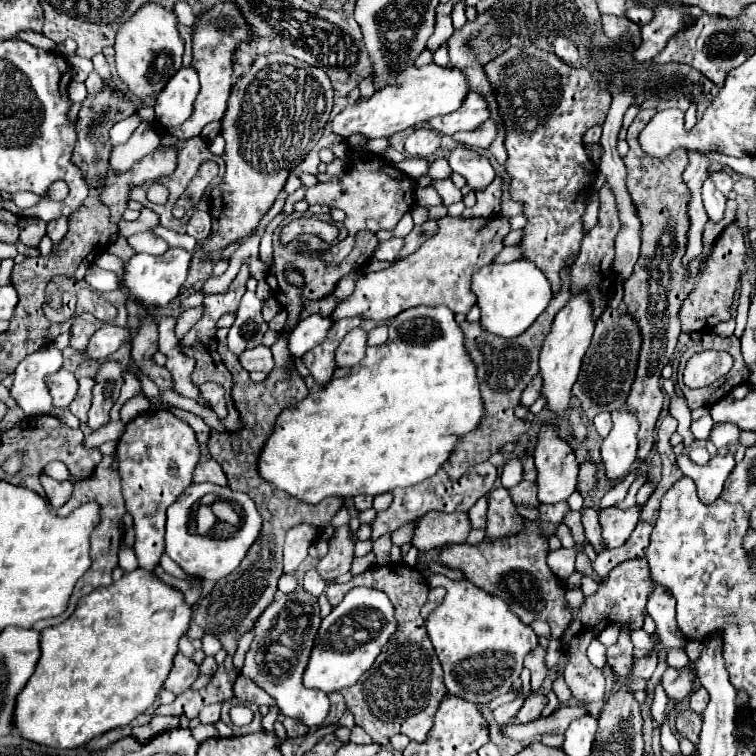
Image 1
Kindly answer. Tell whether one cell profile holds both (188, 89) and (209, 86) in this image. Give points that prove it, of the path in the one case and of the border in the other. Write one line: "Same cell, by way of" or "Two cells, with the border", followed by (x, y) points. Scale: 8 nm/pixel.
Two cells, with the border (162, 129), (183, 125), (183, 122), (186, 122), (194, 112), (194, 101), (196, 101), (198, 96), (200, 84), (198, 74), (191, 66)

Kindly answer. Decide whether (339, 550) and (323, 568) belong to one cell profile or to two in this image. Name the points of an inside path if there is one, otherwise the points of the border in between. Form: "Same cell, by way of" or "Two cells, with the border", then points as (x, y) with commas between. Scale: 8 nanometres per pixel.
Same cell, by way of (336, 562)

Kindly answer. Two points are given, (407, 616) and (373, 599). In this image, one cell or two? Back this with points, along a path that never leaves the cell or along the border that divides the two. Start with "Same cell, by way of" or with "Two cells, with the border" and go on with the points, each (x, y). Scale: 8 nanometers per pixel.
Two cells, with the border (358, 587), (371, 587), (386, 593), (390, 598), (391, 604), (394, 604), (395, 620), (397, 620), (397, 630), (395, 632)

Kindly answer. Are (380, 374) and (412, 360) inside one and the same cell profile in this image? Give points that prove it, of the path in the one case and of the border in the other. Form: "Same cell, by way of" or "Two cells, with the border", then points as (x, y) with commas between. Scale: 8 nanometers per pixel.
Same cell, by way of (380, 373)

